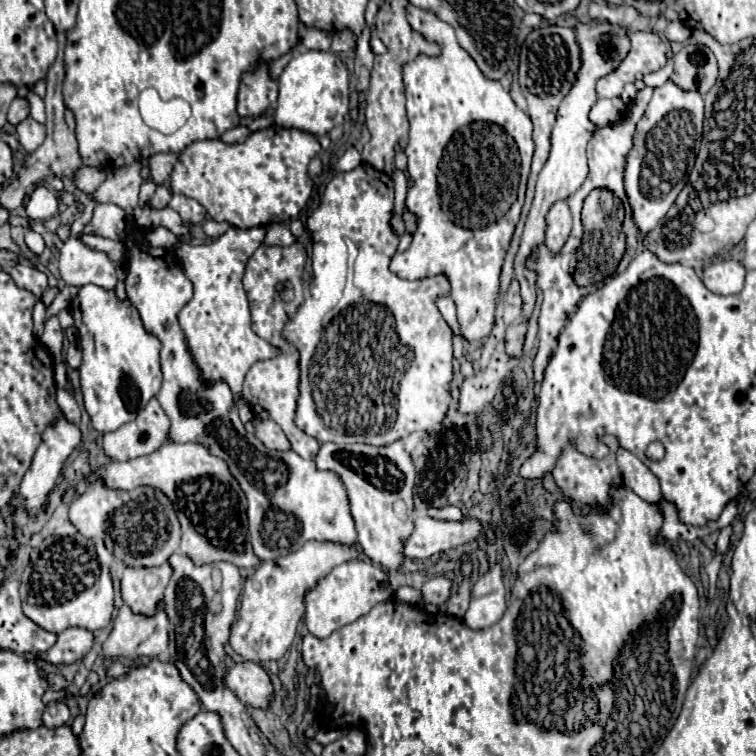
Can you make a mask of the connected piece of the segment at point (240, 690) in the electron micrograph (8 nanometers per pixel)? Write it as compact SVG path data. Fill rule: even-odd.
M252 661L236 663L226 673L226 685L236 693L236 697L254 709L268 709L274 699L274 687L270 675Z

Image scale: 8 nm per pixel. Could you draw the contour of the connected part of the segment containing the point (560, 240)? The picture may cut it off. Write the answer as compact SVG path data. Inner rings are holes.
M566 201L554 203L554 207L550 209L550 213L546 217L546 223L548 223L546 247L552 253L558 253L564 247L564 243L566 243L566 239L570 235L570 229L572 229L572 215L568 211Z

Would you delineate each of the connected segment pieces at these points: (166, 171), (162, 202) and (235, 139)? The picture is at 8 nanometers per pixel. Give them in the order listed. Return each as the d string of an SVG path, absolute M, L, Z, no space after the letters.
M156 153L150 157L148 167L150 167L150 181L154 183L166 183L168 175L172 173L172 167L176 163L176 153Z
M158 185L154 197L150 199L150 207L156 207L156 209L162 209L170 203L172 199L172 193L165 185Z
M238 125L238 127L230 129L230 131L226 131L220 139L222 139L224 143L242 143L248 135L250 135L250 129L248 129L246 125Z

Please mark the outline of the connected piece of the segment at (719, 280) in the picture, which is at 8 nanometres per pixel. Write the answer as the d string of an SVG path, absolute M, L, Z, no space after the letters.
M730 259L730 261L718 261L704 269L704 285L718 295L732 295L738 293L744 287L746 269L742 263Z

